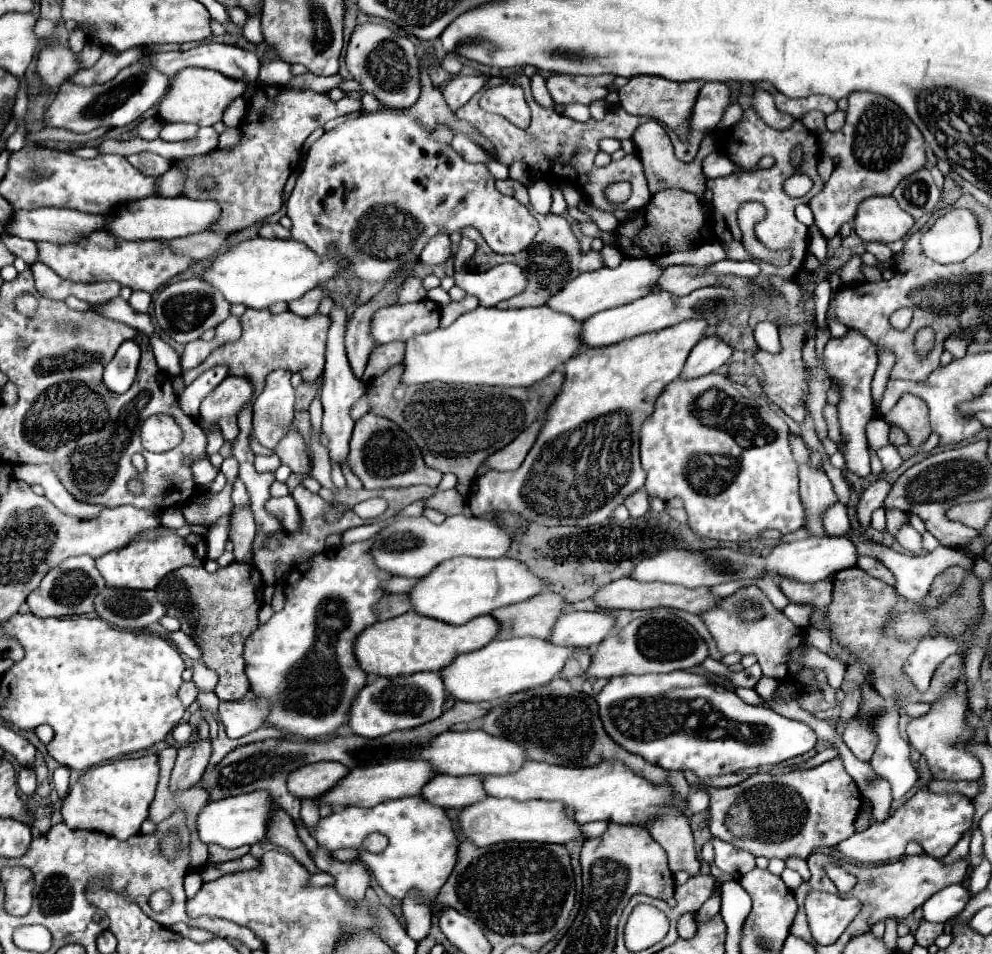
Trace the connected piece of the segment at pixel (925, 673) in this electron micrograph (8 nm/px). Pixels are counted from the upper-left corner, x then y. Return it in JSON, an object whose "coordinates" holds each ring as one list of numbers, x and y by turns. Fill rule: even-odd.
{"coordinates":[[934,637,934,639,920,641,916,645,916,651,906,659,904,673,912,679,916,689,920,693,924,693,930,685,930,679,932,679,936,667,946,657,956,653,958,649,960,649,960,643,958,641,946,641,946,637]]}

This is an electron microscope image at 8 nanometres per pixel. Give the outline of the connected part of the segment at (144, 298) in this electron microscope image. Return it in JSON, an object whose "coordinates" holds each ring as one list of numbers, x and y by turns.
{"coordinates":[[132,293,132,297,130,297,130,307,134,307,134,309,138,309,138,313,146,313,148,309,150,309,150,303,152,303,152,295,150,293]]}

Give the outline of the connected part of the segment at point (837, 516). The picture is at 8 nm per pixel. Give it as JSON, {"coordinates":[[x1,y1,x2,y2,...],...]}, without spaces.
{"coordinates":[[834,503,828,511,822,513,822,525,828,535,848,535,850,533,850,519,846,505]]}

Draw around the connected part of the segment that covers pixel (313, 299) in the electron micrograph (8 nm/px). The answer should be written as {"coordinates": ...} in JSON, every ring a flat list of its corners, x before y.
{"coordinates":[[318,287,318,289,312,289,310,293,306,293,306,297,288,303,288,307,290,307,290,311,296,313,296,315,310,317,310,315,318,313,318,305,320,305,320,301,322,301,324,297,328,297,328,291,324,291,324,289]]}

